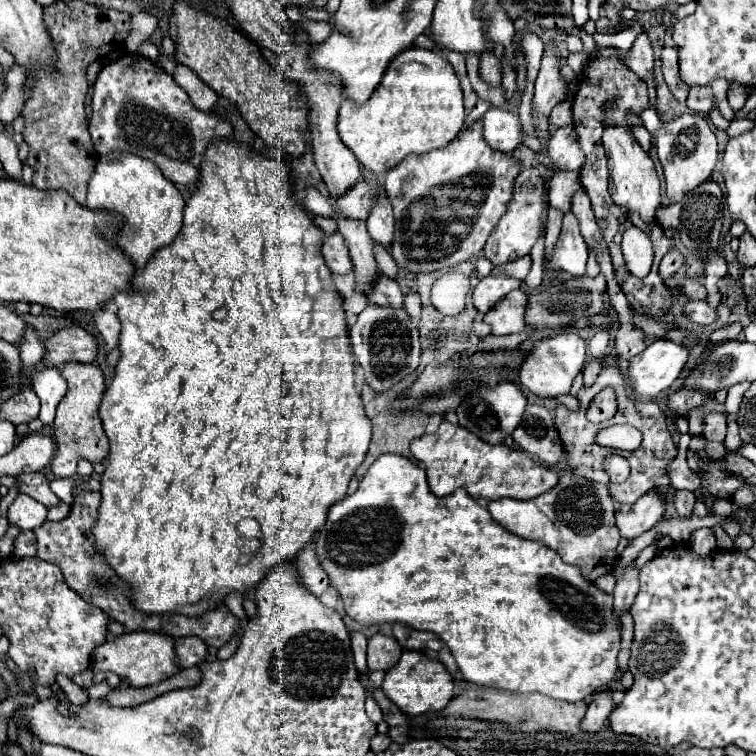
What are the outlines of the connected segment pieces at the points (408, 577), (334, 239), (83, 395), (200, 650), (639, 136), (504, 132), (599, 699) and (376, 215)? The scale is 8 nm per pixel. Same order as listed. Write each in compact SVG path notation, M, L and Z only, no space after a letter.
M383 453L375 459L375 463L367 469L359 487L353 495L337 501L327 515L325 527L317 535L317 555L327 571L331 585L339 591L345 611L351 619L361 625L381 625L381 623L403 623L419 631L437 633L451 649L459 671L463 677L479 687L493 687L513 693L543 693L553 699L563 701L581 701L585 695L595 693L597 689L609 685L617 673L617 655L621 649L621 621L613 613L613 595L597 589L593 581L587 581L581 571L573 565L567 565L553 549L545 547L539 541L523 539L505 527L497 525L485 503L479 503L467 495L467 491L455 491L449 497L437 497L427 487L427 477L421 467L417 467L411 459L399 453Z
M325 235L325 241L323 241L323 257L325 257L325 263L329 265L329 269L333 273L339 273L339 275L347 275L353 271L353 263L351 263L351 257L349 257L349 249L345 245L345 239L343 235Z
M67 363L59 373L67 381L67 393L57 405L57 417L53 421L53 437L55 437L55 459L51 461L53 477L73 477L77 475L77 463L87 459L91 463L101 463L109 455L109 441L103 433L99 419L99 403L105 391L105 379L99 367L83 365L83 363Z
M179 637L175 641L175 651L177 651L177 659L179 659L181 669L187 669L187 667L199 665L205 659L207 645L199 637Z
M634 126L633 136L645 151L650 150L652 136L644 126Z
M491 107L483 117L483 135L493 149L503 153L515 151L523 143L519 115L509 109Z
M601 689L595 693L595 701L587 707L585 717L581 719L581 731L597 733L607 725L607 715L613 711L615 703L611 701L611 689Z
M381 195L377 199L377 205L367 219L367 229L369 229L369 235L373 237L375 243L383 245L387 251L391 249L395 221L393 221L393 209L391 209L387 195Z

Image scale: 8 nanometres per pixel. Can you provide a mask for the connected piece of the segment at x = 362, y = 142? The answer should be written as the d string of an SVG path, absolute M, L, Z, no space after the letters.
M409 47L393 59L371 99L363 105L355 105L351 99L341 103L337 129L341 141L355 153L365 171L385 175L409 153L447 147L459 135L463 123L463 91L451 63L439 53Z

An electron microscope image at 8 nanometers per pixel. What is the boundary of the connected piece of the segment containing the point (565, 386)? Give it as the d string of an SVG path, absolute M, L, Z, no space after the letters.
M557 333L543 339L531 341L531 347L527 351L527 359L521 365L519 379L521 385L535 393L537 397L557 397L571 391L571 383L575 375L583 369L583 363L587 359L587 343L577 333Z

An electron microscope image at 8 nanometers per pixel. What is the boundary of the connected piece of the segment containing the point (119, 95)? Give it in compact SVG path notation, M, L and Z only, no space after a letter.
M125 53L121 59L107 63L93 85L89 133L99 155L109 155L115 151L133 153L153 161L169 181L189 185L199 177L199 163L205 155L207 143L219 137L231 137L233 127L217 113L205 113L197 109L191 103L189 95L173 81L169 73L159 69L159 65L145 57L131 57L129 53Z

